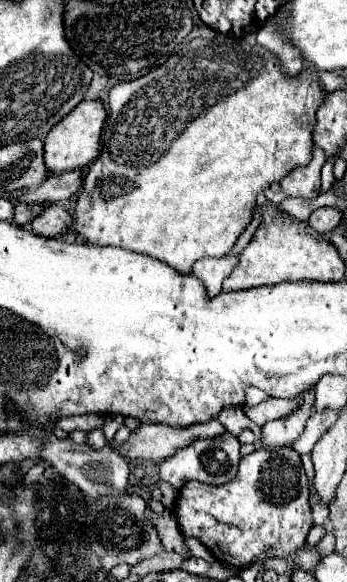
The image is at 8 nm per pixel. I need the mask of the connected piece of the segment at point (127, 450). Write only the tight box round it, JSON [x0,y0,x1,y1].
[113,418,223,460]

